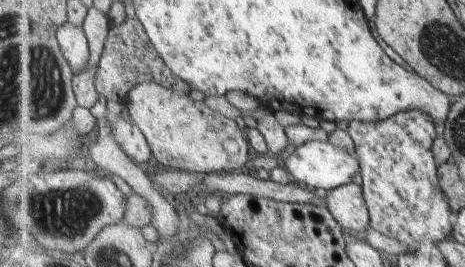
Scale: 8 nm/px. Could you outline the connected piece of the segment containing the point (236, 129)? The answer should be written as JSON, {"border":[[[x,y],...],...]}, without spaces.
{"border":[[[151,80],[130,91],[127,106],[132,120],[146,135],[155,159],[164,166],[211,175],[248,169],[251,149],[246,129],[239,127],[235,119],[207,107],[207,103]]]}

